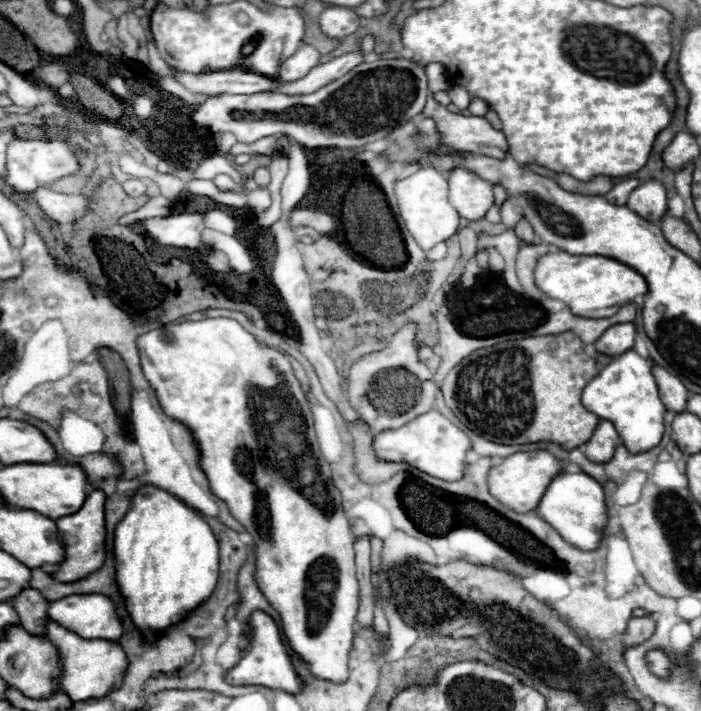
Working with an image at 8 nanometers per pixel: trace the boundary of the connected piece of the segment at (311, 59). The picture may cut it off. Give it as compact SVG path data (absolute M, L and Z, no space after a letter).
M303 44L291 58L287 58L287 60L281 64L279 80L283 80L283 82L299 80L299 78L307 76L309 70L319 64L319 60L321 60L319 50L315 50L315 48L309 46L309 44Z

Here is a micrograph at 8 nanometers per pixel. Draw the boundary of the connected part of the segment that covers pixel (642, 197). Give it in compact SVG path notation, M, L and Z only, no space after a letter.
M647 180L639 184L629 194L627 206L651 222L661 220L661 216L667 212L667 196L663 184L659 180Z

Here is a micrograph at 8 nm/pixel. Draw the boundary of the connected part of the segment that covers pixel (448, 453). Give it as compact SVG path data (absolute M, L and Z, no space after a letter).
M431 410L409 424L397 428L397 430L385 430L381 434L375 434L375 452L381 460L393 460L393 462L407 462L413 468L419 468L421 472L441 478L441 480L461 480L467 466L467 452L471 450L471 434L469 436L457 428L449 418L445 418L441 412Z

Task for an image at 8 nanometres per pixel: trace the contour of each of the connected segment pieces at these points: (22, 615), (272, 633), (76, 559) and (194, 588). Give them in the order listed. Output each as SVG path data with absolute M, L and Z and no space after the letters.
M25 588L15 600L13 600L13 608L17 610L19 614L19 620L21 620L21 626L27 630L27 632L33 632L35 636L41 636L45 634L45 628L47 628L47 608L49 608L49 602L43 598L41 592L37 592L35 588Z
M255 612L251 616L251 624L253 624L253 632L249 632L249 648L243 652L241 662L229 670L227 680L231 684L257 684L257 686L285 690L291 694L301 692L305 688L305 682L293 666L291 654L283 642L283 636L281 636L277 622L265 612Z
M93 490L87 496L87 500L79 512L57 520L57 528L59 528L61 542L65 544L65 550L67 550L67 558L59 564L59 570L53 572L55 580L77 582L77 580L89 576L91 572L99 570L105 562L105 536L107 536L107 530L105 530L105 492Z
M149 486L137 490L131 510L117 524L115 560L117 584L121 584L121 594L127 600L127 610L137 628L165 628L165 624L173 624L177 616L185 616L189 608L197 608L211 596L219 574L219 546L203 516L183 500L177 500L177 496L169 496L169 492Z

